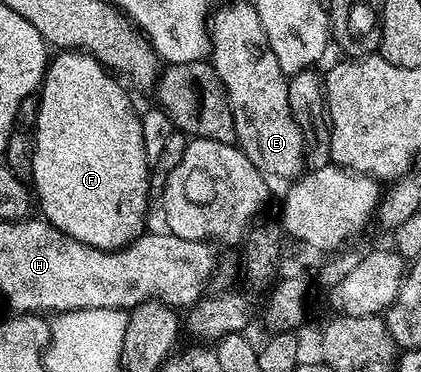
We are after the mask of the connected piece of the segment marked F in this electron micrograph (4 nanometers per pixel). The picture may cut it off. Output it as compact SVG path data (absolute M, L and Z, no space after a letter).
M79 51L57 52L48 62L38 90L40 106L34 114L36 146L32 149L31 181L35 200L40 200L43 220L95 249L123 249L146 229L150 162L142 147L140 113L127 95L125 86L109 70Z

